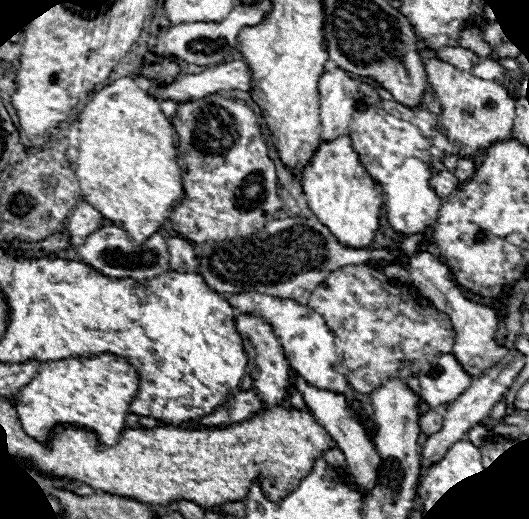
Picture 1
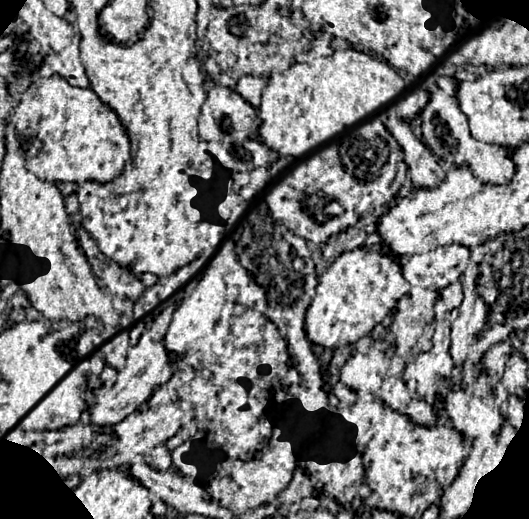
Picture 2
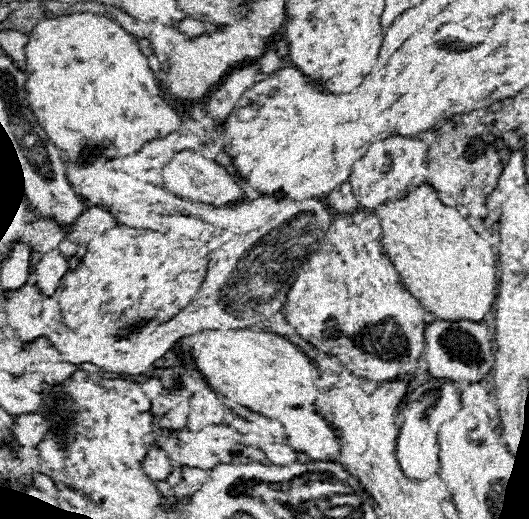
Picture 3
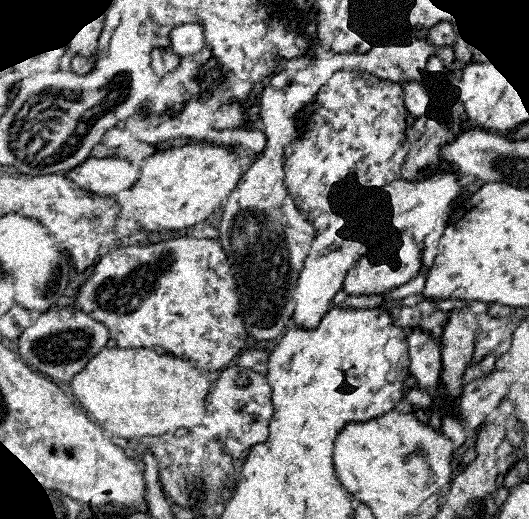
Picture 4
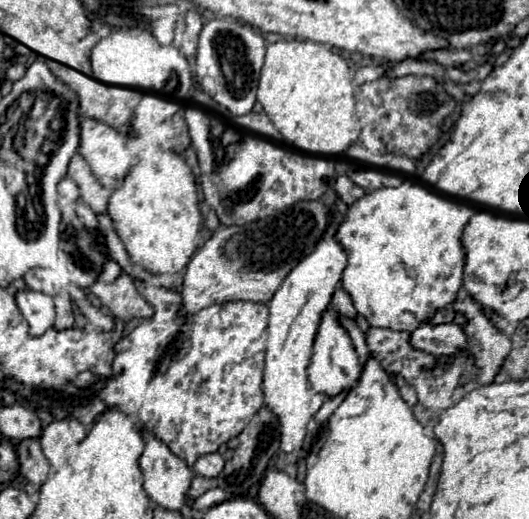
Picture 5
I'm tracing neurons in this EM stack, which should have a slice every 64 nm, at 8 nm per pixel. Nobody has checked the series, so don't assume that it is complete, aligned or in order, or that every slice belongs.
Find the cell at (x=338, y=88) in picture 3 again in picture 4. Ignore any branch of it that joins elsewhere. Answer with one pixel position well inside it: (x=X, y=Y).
(x=391, y=462)

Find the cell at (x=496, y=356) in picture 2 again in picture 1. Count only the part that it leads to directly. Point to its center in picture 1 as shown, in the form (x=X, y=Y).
(x=476, y=113)

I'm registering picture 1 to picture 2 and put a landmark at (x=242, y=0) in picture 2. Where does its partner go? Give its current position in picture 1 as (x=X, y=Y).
(x=0, y=190)

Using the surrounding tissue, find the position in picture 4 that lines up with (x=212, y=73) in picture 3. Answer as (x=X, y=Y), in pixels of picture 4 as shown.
(x=443, y=346)

